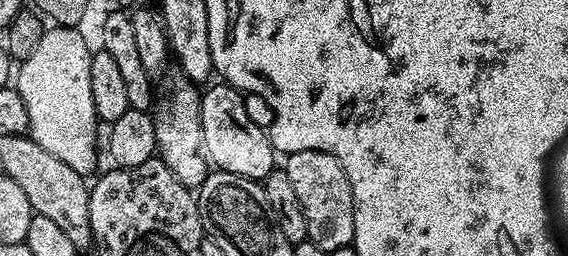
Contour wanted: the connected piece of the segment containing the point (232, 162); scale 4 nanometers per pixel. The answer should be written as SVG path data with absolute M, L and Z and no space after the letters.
M228 83L210 84L209 90L201 93L201 122L203 139L201 144L208 160L213 161L223 173L234 173L240 177L249 177L252 181L261 181L275 168L275 150L269 142L269 134L264 128L253 122L249 109L245 106L246 98L242 90L234 89Z

